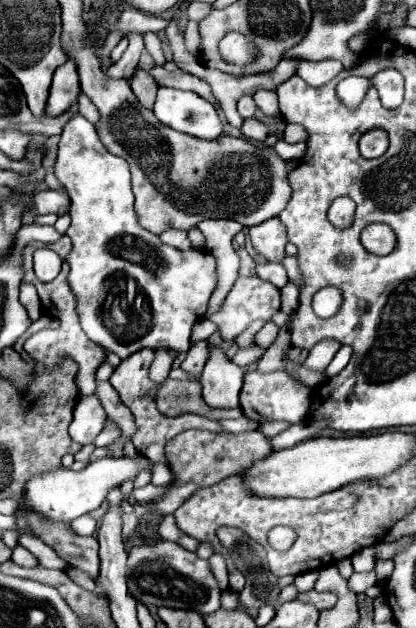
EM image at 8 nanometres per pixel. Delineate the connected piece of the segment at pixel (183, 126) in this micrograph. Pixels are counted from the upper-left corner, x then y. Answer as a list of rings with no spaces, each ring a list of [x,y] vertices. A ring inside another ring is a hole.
[[[159,88],[153,112],[165,126],[191,136],[215,140],[223,132],[215,106],[193,92]]]

